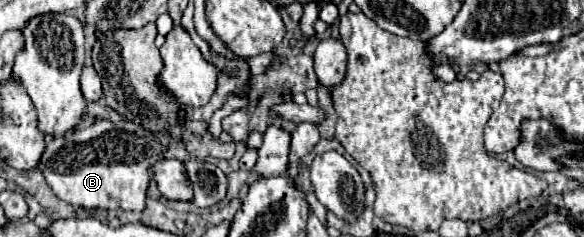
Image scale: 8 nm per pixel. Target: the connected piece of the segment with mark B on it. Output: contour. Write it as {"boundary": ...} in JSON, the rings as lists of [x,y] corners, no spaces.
{"boundary":[[[97,120],[89,128],[49,140],[37,170],[45,176],[51,190],[73,206],[83,206],[87,210],[143,210],[151,180],[149,166],[159,158],[161,144],[141,124]]]}

